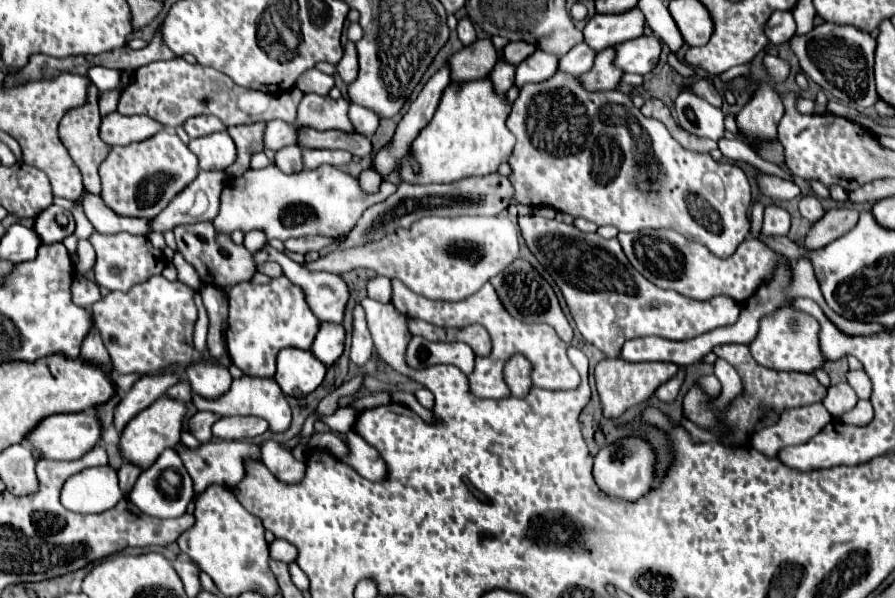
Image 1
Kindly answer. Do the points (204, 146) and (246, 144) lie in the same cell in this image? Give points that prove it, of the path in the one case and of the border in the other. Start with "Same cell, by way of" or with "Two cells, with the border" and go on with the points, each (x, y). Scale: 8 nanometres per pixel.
Two cells, with the border (226, 172), (237, 160), (237, 146), (229, 133), (227, 133), (227, 130)

